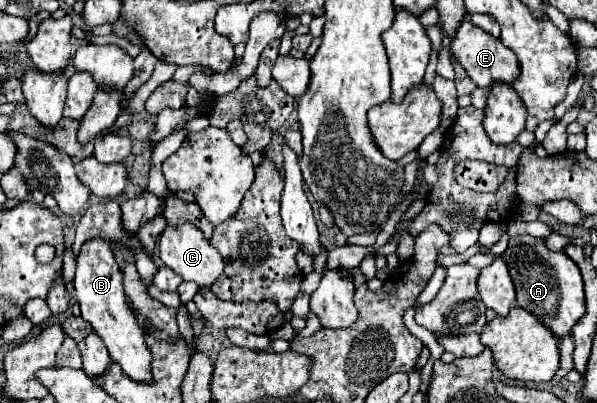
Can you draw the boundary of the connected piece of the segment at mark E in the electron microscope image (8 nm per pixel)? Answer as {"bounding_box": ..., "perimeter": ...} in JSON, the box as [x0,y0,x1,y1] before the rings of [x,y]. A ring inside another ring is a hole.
{"bounding_box":[452,21,520,87],"perimeter":[[[464,21],[460,25],[460,31],[456,31],[456,35],[452,39],[452,55],[458,59],[458,63],[466,69],[466,73],[478,87],[492,87],[498,81],[512,85],[516,81],[516,77],[520,75],[520,65],[518,65],[516,53],[512,49],[504,47],[500,39],[488,35],[486,31],[472,25],[470,21]]]}

